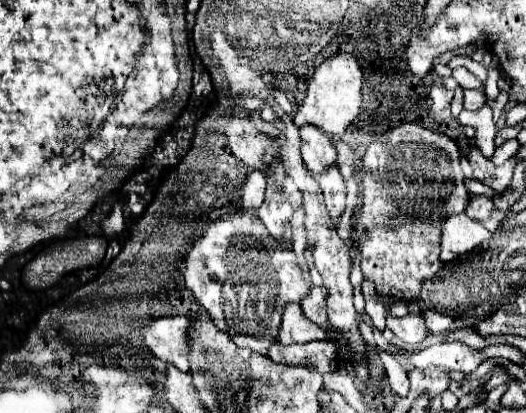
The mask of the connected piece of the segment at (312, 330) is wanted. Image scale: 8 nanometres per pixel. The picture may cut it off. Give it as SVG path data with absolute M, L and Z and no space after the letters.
M286 304L282 314L282 328L278 334L278 342L282 344L298 344L310 340L324 340L328 338L328 330L310 322L304 314L300 304Z

